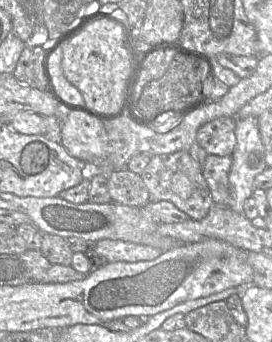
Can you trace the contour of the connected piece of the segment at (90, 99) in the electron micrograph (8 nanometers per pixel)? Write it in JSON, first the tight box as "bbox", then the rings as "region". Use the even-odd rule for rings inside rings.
{"bbox":[62,18,131,113],"region":[[[107,18],[97,19],[62,47],[63,73],[81,92],[85,103],[83,105],[98,113],[117,111],[122,103],[123,88],[131,67],[130,55],[123,43],[121,26]]]}

